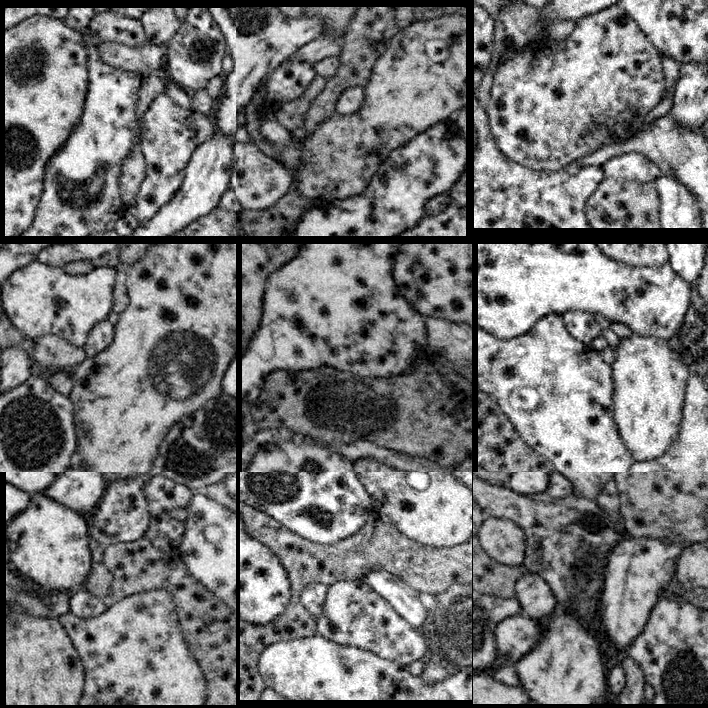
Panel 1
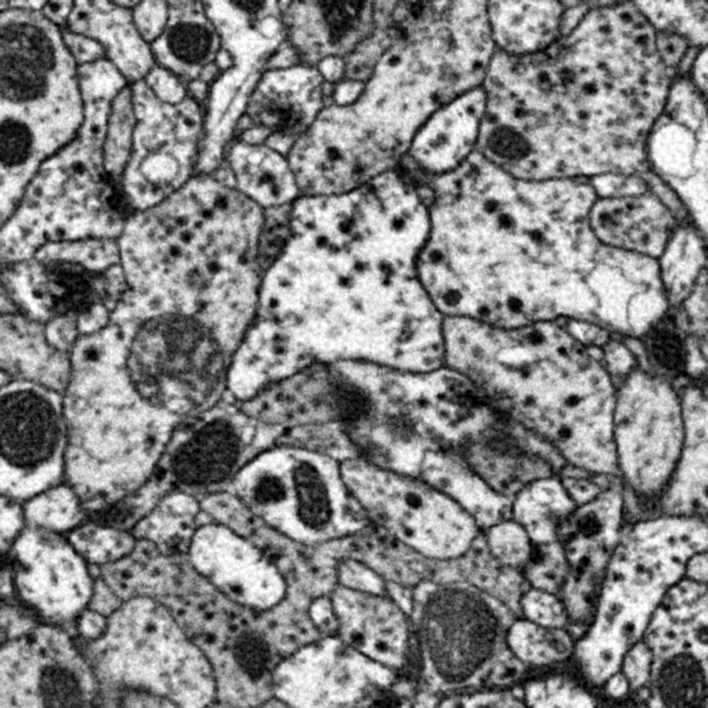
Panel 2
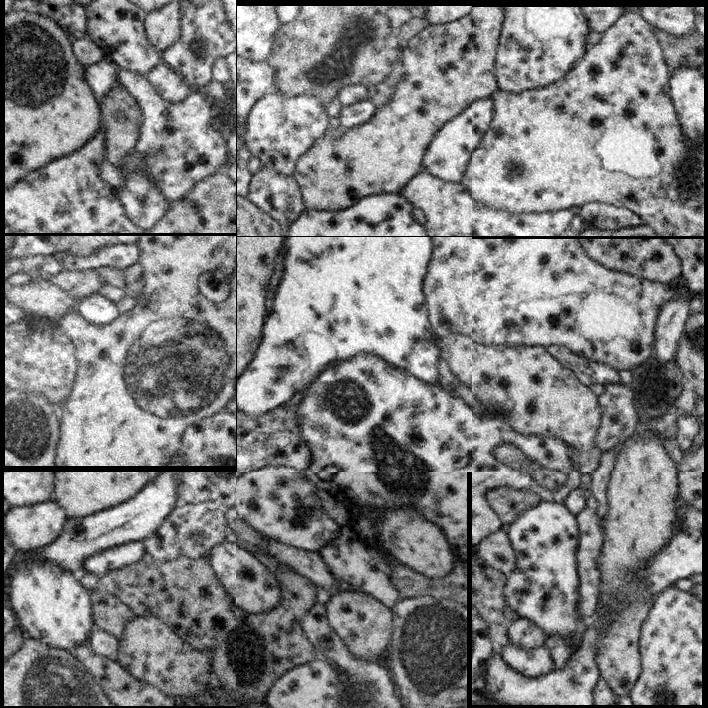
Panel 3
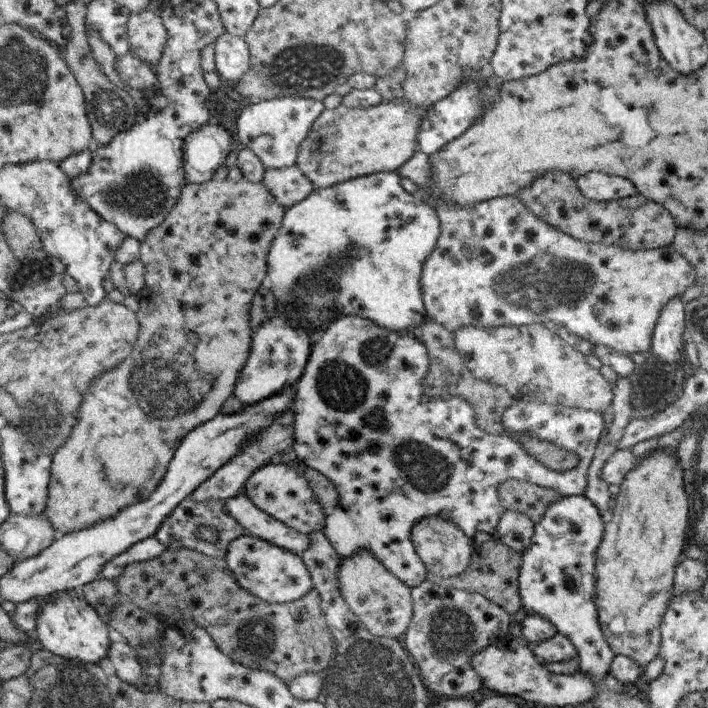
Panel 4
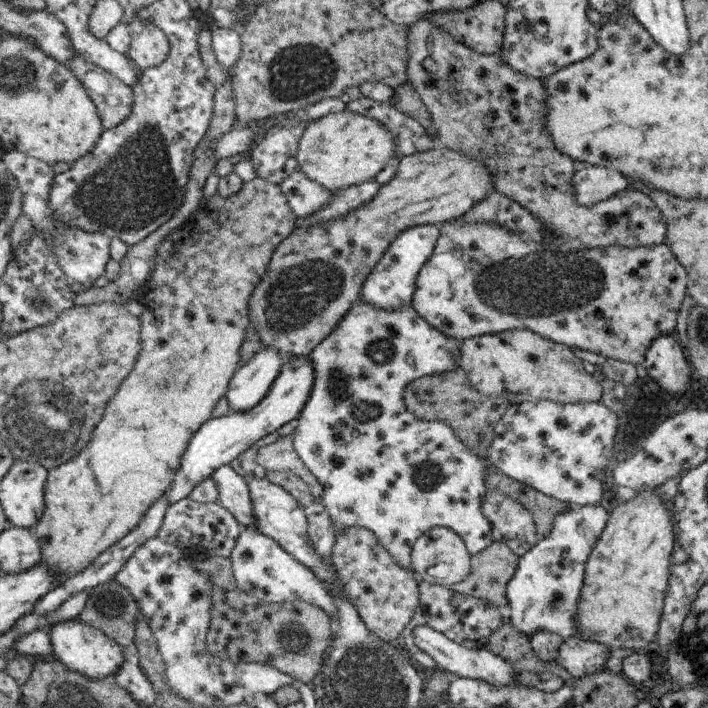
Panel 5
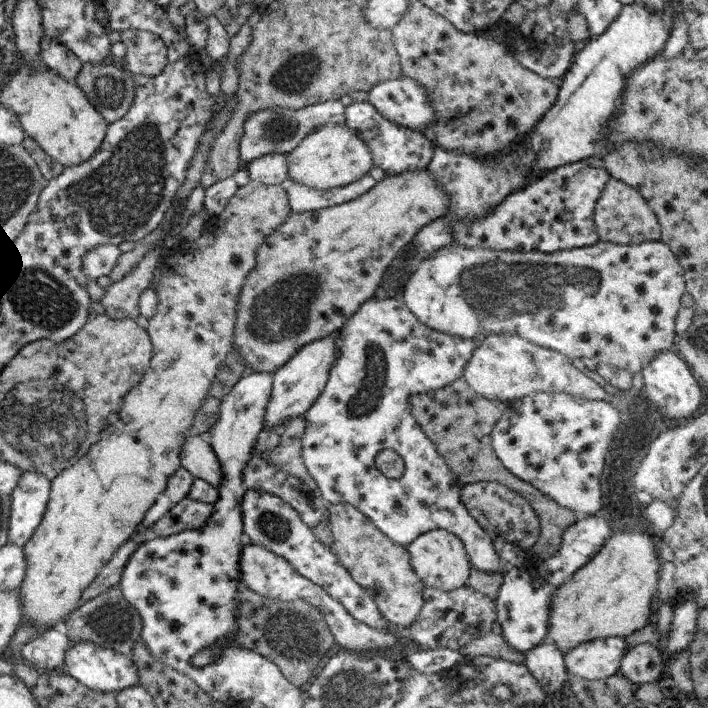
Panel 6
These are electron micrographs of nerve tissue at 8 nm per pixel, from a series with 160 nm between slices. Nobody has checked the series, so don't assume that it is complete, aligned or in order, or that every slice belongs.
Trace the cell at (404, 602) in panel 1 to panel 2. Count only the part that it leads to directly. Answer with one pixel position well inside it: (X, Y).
(356, 575)

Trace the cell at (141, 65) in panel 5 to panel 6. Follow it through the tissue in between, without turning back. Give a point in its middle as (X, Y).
(147, 56)

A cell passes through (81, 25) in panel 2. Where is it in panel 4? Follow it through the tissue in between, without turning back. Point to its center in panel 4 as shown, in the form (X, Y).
(106, 14)

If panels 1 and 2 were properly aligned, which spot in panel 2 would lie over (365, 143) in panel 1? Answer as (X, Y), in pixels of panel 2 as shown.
(372, 137)

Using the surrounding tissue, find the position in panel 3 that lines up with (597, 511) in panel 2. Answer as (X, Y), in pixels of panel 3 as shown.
(584, 529)

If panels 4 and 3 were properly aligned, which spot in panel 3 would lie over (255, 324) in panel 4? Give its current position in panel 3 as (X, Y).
(255, 335)

